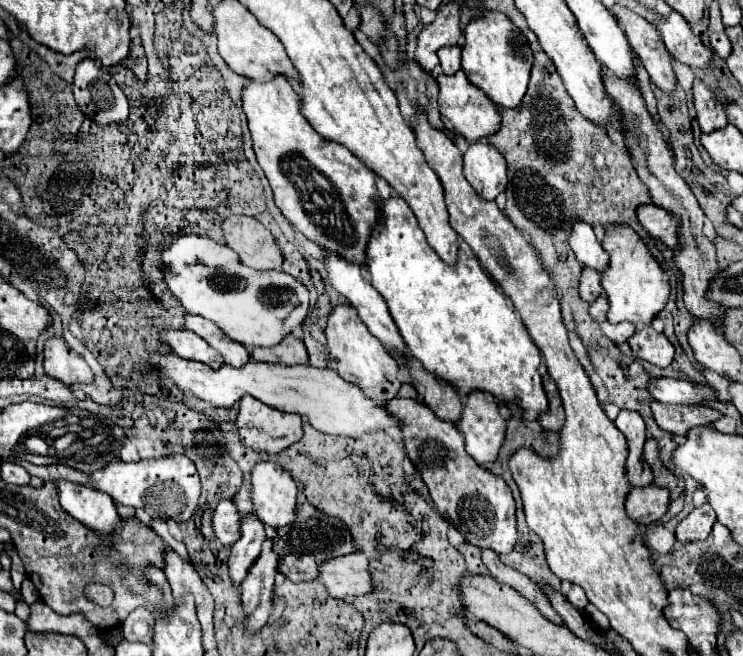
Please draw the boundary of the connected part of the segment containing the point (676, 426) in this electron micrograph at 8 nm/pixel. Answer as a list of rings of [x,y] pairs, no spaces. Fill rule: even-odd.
[[[659,401],[651,403],[653,417],[657,425],[673,435],[687,435],[691,427],[699,425],[711,425],[721,417],[719,411],[707,407],[707,405],[663,405]]]

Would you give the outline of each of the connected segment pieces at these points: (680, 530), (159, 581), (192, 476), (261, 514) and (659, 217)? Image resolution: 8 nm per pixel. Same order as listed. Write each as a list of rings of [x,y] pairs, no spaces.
[[[703,505],[693,509],[675,529],[675,537],[681,543],[689,543],[689,541],[699,541],[699,539],[707,539],[711,533],[711,527],[715,523],[717,515],[711,509],[711,505]]]
[[[150,565],[147,568],[146,578],[148,581],[156,584],[164,594],[164,607],[169,608],[173,605],[173,597],[171,587],[166,579],[166,576],[161,569],[157,569]]]
[[[165,455],[157,459],[143,459],[139,463],[113,461],[105,469],[91,473],[93,489],[99,489],[123,505],[143,509],[153,519],[173,519],[175,523],[189,521],[197,509],[201,483],[197,469],[185,455]]]
[[[277,463],[253,467],[253,511],[269,527],[283,527],[295,521],[297,485],[287,469]]]
[[[647,203],[637,209],[637,217],[651,237],[661,239],[671,249],[679,247],[679,223],[675,223],[675,217],[669,211],[663,211],[655,203]]]

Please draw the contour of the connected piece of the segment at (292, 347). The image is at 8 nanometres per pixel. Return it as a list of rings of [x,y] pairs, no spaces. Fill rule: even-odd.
[[[287,335],[279,345],[275,347],[255,347],[253,349],[253,359],[263,361],[263,363],[285,363],[285,365],[295,365],[295,363],[307,363],[307,349],[303,341],[295,335]]]

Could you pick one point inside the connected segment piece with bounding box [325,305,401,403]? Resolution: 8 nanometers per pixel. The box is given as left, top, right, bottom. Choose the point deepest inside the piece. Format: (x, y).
(357, 356)

